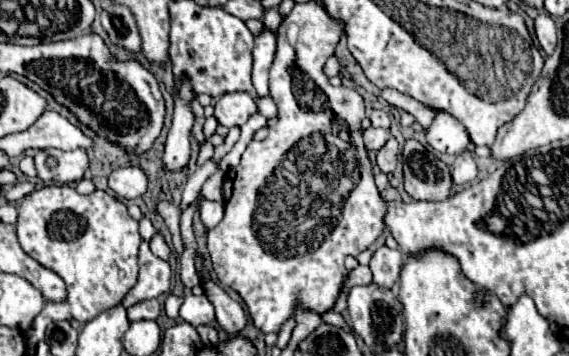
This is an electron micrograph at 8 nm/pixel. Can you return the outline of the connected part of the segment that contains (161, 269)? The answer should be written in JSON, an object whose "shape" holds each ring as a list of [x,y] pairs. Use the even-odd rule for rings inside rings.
{"shape":[[[141,242],[139,248],[139,278],[137,284],[127,292],[127,296],[123,298],[123,306],[129,308],[141,300],[147,298],[157,298],[163,292],[167,292],[171,286],[171,266],[169,262],[157,258],[147,242]]]}

